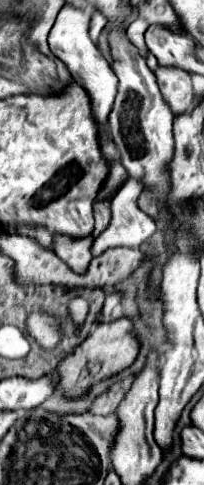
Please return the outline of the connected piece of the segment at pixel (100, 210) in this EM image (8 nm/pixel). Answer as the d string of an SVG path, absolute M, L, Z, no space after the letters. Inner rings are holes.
M117 192L110 195L105 201L100 201L93 206L95 225L91 236L95 239L98 237L109 225L111 220L111 200L115 197Z

